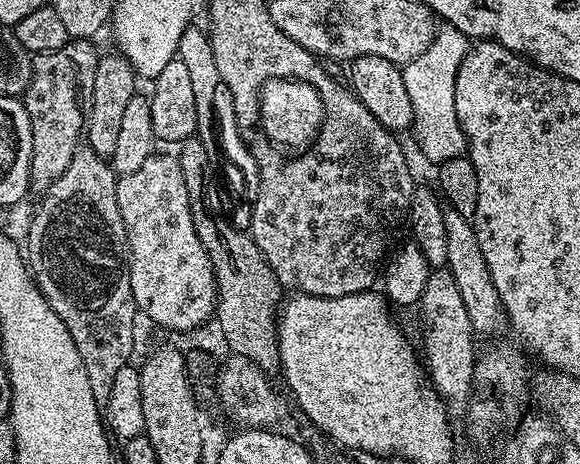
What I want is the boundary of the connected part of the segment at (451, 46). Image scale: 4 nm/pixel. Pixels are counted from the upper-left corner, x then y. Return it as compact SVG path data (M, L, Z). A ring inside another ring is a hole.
M442 23L435 30L428 49L402 67L404 85L408 88L408 97L412 97L412 136L426 159L441 161L467 154L466 135L456 117L456 73L471 46L471 40L460 33L460 29L451 23Z

